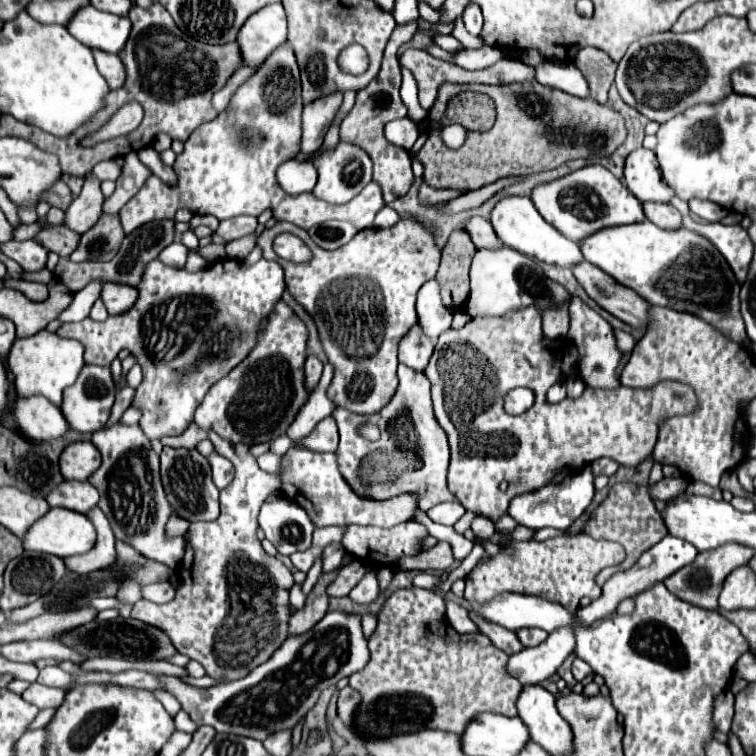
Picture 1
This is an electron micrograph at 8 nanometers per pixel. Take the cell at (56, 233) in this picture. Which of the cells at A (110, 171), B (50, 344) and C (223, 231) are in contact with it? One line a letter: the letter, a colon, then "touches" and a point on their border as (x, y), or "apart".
A: apart
B: apart
C: apart

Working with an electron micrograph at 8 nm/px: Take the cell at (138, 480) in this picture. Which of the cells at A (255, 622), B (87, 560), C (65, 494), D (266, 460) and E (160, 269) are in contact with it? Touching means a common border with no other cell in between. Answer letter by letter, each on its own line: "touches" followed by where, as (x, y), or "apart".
A: touches (182, 554)
B: touches (108, 520)
C: touches (97, 491)
D: apart
E: touches (144, 432)

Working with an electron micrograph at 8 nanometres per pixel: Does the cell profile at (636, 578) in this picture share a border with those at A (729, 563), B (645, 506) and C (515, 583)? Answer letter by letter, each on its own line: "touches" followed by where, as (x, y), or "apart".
A: touches (682, 567)
B: touches (637, 560)
C: touches (599, 596)

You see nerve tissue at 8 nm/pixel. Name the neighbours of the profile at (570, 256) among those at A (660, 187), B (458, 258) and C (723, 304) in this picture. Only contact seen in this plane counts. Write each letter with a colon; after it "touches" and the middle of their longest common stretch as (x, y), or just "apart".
A: apart
B: apart
C: touches (581, 252)

